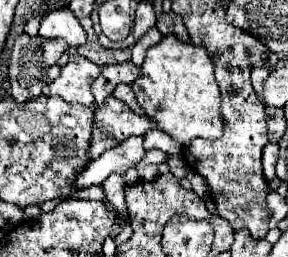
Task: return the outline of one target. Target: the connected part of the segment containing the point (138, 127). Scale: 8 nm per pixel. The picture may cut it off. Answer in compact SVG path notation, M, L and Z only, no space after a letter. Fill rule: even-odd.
M109 95L109 99L105 99L101 107L95 107L93 143L89 155L91 159L97 159L101 153L123 143L127 137L145 135L153 127L155 123L151 119L131 113L129 107L125 107L125 103Z

